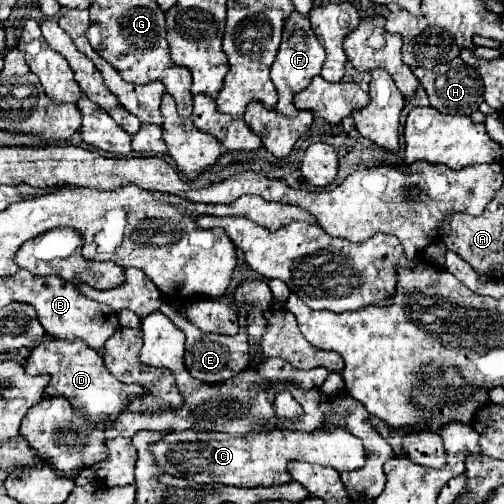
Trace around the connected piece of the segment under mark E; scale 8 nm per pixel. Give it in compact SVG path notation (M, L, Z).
M164 302L160 308L162 314L166 314L184 334L186 334L186 352L184 352L184 366L186 370L200 382L206 384L218 384L224 382L228 378L232 378L234 374L242 372L248 362L250 362L250 352L248 352L248 332L246 332L246 318L244 318L244 310L240 310L240 332L236 336L222 336L222 334L206 334L202 330L198 330L192 322L188 322L184 310L180 310L178 306L172 306L170 302Z

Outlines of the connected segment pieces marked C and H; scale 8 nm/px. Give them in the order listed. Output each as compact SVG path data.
M184 430L166 434L158 442L150 444L148 450L154 456L156 464L170 476L194 480L198 484L218 482L242 488L272 484L276 486L290 482L286 464L292 460L332 466L338 472L356 470L366 462L362 442L354 434L348 434L348 430L314 430L314 432L274 430L274 432L252 432L248 436Z
M454 58L450 64L438 64L430 70L426 68L414 68L414 76L420 80L420 84L424 86L428 98L430 98L430 106L436 108L442 114L474 114L478 110L478 106L484 102L484 84L480 74L476 74L474 68L470 68L468 64L464 64L462 58Z

